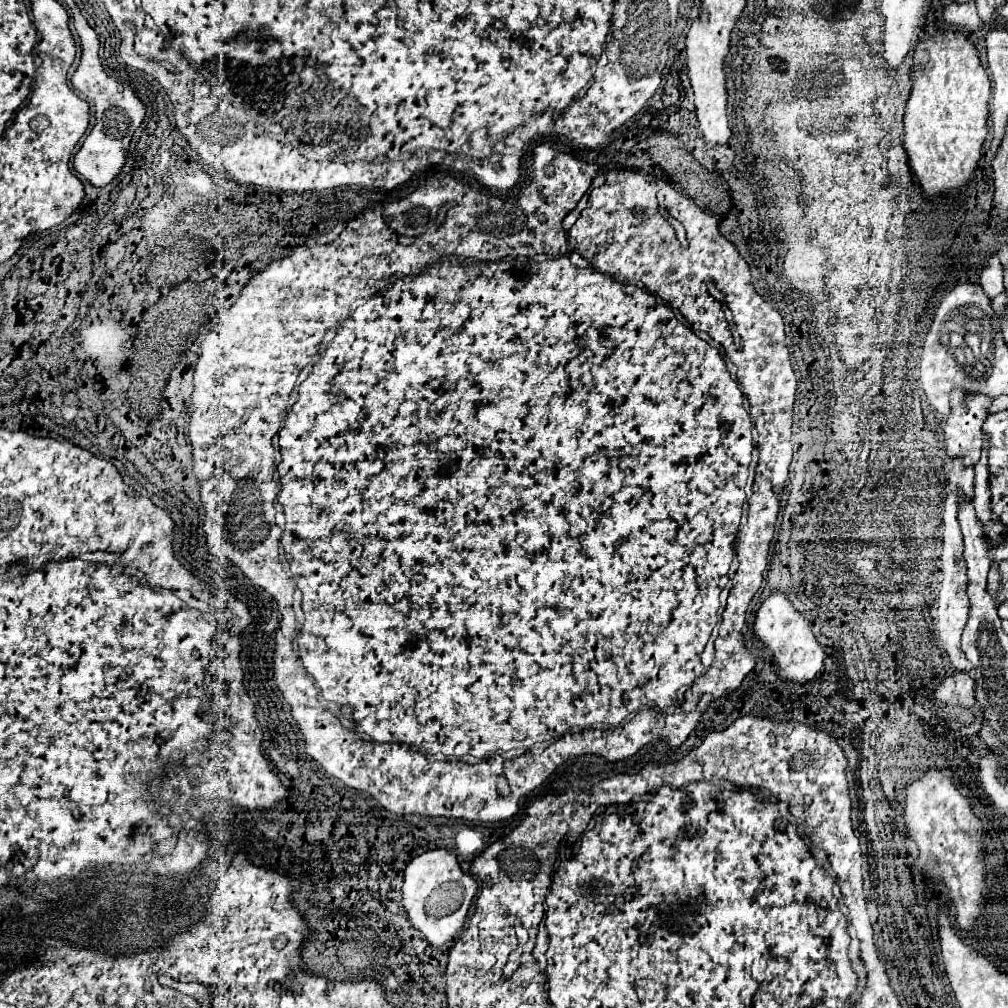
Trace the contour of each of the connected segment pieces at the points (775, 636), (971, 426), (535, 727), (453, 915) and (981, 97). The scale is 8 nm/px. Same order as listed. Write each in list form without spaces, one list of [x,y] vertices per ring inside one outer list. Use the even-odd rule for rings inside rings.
[[[774,591],[770,593],[762,607],[756,613],[756,623],[754,623],[754,633],[766,643],[766,647],[772,651],[776,663],[778,663],[778,673],[782,675],[784,681],[796,681],[796,683],[806,683],[816,677],[816,673],[822,669],[824,652],[819,645],[810,621],[794,609],[794,605],[788,601],[784,591]]]
[[[954,389],[950,393],[952,413],[944,425],[944,447],[950,457],[962,457],[964,465],[976,465],[982,449],[982,423],[986,419],[988,397],[976,395],[972,401],[962,401],[964,391]]]
[[[544,143],[544,145],[538,145],[538,147],[536,147],[536,149],[534,149],[534,179],[532,179],[532,183],[530,183],[530,185],[528,185],[528,187],[524,187],[524,189],[522,189],[522,191],[520,191],[520,197],[518,197],[518,199],[500,199],[500,197],[492,197],[492,195],[486,195],[486,193],[484,193],[484,195],[480,195],[480,191],[474,191],[474,189],[472,189],[472,187],[468,187],[468,185],[462,185],[462,183],[458,183],[458,181],[456,181],[456,179],[452,179],[452,177],[448,177],[448,175],[444,175],[444,177],[434,177],[434,181],[430,181],[430,183],[428,183],[428,185],[424,185],[424,187],[420,187],[420,189],[416,189],[416,191],[414,191],[414,193],[412,193],[412,195],[410,195],[410,197],[406,197],[406,199],[402,199],[402,201],[394,201],[394,203],[388,203],[388,205],[370,205],[370,207],[368,207],[368,209],[364,209],[364,211],[362,211],[362,213],[360,213],[360,215],[358,215],[358,217],[356,217],[356,219],[352,219],[352,221],[350,221],[350,223],[348,223],[348,227],[346,227],[346,229],[344,229],[344,231],[342,231],[342,233],[340,233],[340,235],[338,235],[338,237],[336,237],[336,239],[334,239],[334,241],[330,241],[330,243],[316,243],[316,241],[306,241],[306,243],[304,243],[304,245],[300,245],[300,247],[296,247],[296,249],[294,249],[294,253],[292,253],[292,255],[288,255],[288,257],[284,257],[284,259],[282,259],[282,261],[274,261],[274,263],[270,263],[270,265],[268,265],[268,267],[266,267],[266,271],[262,271],[262,273],[258,273],[258,275],[254,275],[254,277],[252,277],[252,279],[250,279],[250,281],[248,281],[248,285],[246,285],[246,287],[244,287],[244,289],[242,289],[242,293],[240,293],[240,297],[238,297],[238,301],[236,301],[236,303],[234,303],[234,305],[232,305],[232,307],[230,307],[230,309],[228,309],[228,311],[222,311],[222,313],[220,313],[220,315],[218,315],[218,321],[216,321],[216,327],[214,327],[214,329],[212,329],[212,331],[210,331],[210,333],[208,333],[208,335],[206,335],[206,337],[202,337],[202,341],[200,341],[200,353],[198,353],[198,361],[197,361],[197,363],[196,363],[196,371],[194,371],[194,393],[192,393],[192,403],[194,403],[194,413],[192,413],[192,419],[190,419],[190,443],[192,443],[192,449],[194,449],[194,451],[192,451],[192,453],[194,453],[194,473],[196,473],[196,477],[198,477],[198,479],[200,479],[200,483],[202,483],[202,489],[200,489],[200,497],[202,497],[202,503],[204,503],[204,507],[206,507],[206,519],[204,519],[204,531],[206,531],[206,541],[208,541],[208,547],[210,547],[210,553],[212,553],[212,555],[214,555],[214,557],[218,557],[218,559],[226,559],[226,561],[232,561],[232,563],[234,563],[234,565],[238,565],[238,567],[240,567],[240,569],[242,569],[242,573],[246,573],[246,577],[250,577],[250,579],[252,579],[252,581],[254,581],[254,583],[256,583],[256,585],[260,585],[260,587],[262,587],[262,589],[266,589],[266,591],[268,591],[268,593],[272,593],[272,597],[274,597],[274,599],[276,599],[276,601],[278,601],[278,607],[280,607],[280,613],[282,613],[282,619],[280,619],[280,625],[278,625],[278,629],[276,629],[276,651],[274,651],[274,679],[276,679],[276,685],[278,685],[278,687],[280,687],[280,691],[282,691],[282,695],[284,695],[284,697],[286,697],[286,699],[288,699],[288,703],[290,703],[290,707],[292,707],[292,715],[294,715],[294,719],[296,719],[296,723],[298,723],[298,725],[300,725],[300,729],[302,729],[302,733],[304,733],[304,737],[306,737],[306,753],[308,753],[308,755],[310,755],[310,753],[312,753],[312,755],[314,755],[314,759],[316,759],[316,753],[320,753],[320,755],[318,755],[318,763],[320,763],[320,765],[322,765],[322,769],[324,769],[324,771],[326,771],[326,773],[328,773],[328,775],[332,775],[332,777],[336,777],[336,779],[340,779],[340,781],[342,781],[342,783],[344,783],[344,785],[348,785],[348,787],[354,787],[354,789],[360,789],[360,791],[366,791],[366,793],[370,793],[370,795],[372,795],[372,797],[374,797],[374,799],[376,799],[376,801],[378,801],[378,803],[380,803],[380,805],[382,805],[382,807],[384,807],[384,809],[386,809],[386,811],[392,811],[392,813],[398,813],[398,815],[406,815],[406,813],[416,813],[416,815],[430,815],[430,817],[436,817],[436,815],[440,815],[440,817],[446,817],[446,818],[455,818],[455,819],[461,819],[461,820],[464,820],[464,821],[469,821],[469,822],[472,822],[472,823],[475,823],[475,824],[476,824],[476,823],[494,823],[494,822],[496,822],[496,821],[500,821],[500,819],[508,819],[508,817],[513,817],[513,816],[514,816],[514,815],[516,815],[516,814],[517,814],[517,813],[518,813],[518,811],[519,811],[519,809],[520,809],[520,799],[522,799],[522,797],[525,797],[525,796],[526,796],[526,795],[528,795],[528,793],[530,793],[530,791],[534,791],[534,789],[536,789],[536,787],[540,787],[540,785],[542,785],[542,783],[544,783],[544,781],[546,781],[546,779],[548,779],[548,775],[550,775],[550,773],[552,773],[552,771],[554,771],[554,769],[556,769],[556,767],[558,767],[558,765],[560,765],[560,763],[564,763],[564,761],[566,761],[566,759],[568,759],[568,757],[572,757],[572,755],[578,755],[578,757],[580,757],[580,756],[582,756],[582,755],[587,755],[587,754],[595,754],[595,755],[596,755],[596,754],[597,754],[597,755],[598,755],[598,756],[601,756],[601,757],[603,757],[603,758],[604,758],[604,759],[606,759],[606,760],[607,760],[607,761],[609,761],[609,762],[616,762],[616,761],[620,761],[620,759],[626,759],[626,757],[630,757],[630,755],[634,755],[634,753],[636,753],[636,751],[638,751],[638,749],[640,749],[640,747],[642,747],[642,745],[646,745],[646,743],[652,743],[652,741],[656,741],[656,739],[666,739],[666,741],[668,741],[668,743],[670,743],[670,745],[672,745],[672,747],[678,747],[678,745],[680,745],[680,743],[684,743],[684,741],[686,741],[686,737],[688,737],[688,735],[690,735],[690,731],[692,731],[692,729],[694,729],[694,727],[696,727],[696,723],[698,723],[698,719],[700,719],[700,718],[701,718],[701,713],[700,713],[700,712],[699,712],[699,713],[698,713],[698,711],[697,711],[697,709],[696,709],[696,708],[695,708],[695,707],[697,707],[697,705],[698,705],[698,703],[699,703],[699,701],[700,701],[700,699],[701,699],[701,698],[702,698],[702,696],[703,696],[703,695],[706,695],[706,693],[708,693],[708,691],[734,691],[734,689],[738,689],[738,687],[740,687],[740,683],[742,683],[742,679],[744,679],[744,677],[746,677],[746,675],[748,675],[748,673],[750,673],[750,671],[752,671],[752,669],[754,669],[754,665],[756,665],[756,659],[754,659],[754,657],[752,657],[752,653],[750,653],[750,651],[748,651],[748,649],[746,649],[746,643],[744,643],[744,637],[742,637],[742,629],[744,629],[744,625],[746,625],[746,609],[748,609],[748,603],[750,603],[750,599],[752,599],[752,597],[754,597],[754,593],[756,593],[756,591],[758,591],[758,587],[760,587],[760,583],[762,583],[762,571],[764,571],[764,569],[766,569],[766,561],[768,561],[768,549],[770,549],[770,541],[772,541],[772,537],[774,537],[774,525],[776,525],[776,517],[778,517],[778,509],[780,509],[780,493],[782,493],[782,489],[784,489],[784,481],[786,481],[786,479],[788,479],[788,467],[790,467],[790,461],[792,461],[792,445],[790,445],[790,435],[792,435],[792,407],[794,407],[794,397],[796,397],[796,377],[794,377],[794,371],[792,371],[792,365],[790,365],[790,357],[788,357],[788,347],[786,347],[786,341],[784,341],[784,335],[786,335],[786,333],[784,333],[784,319],[782,319],[782,315],[780,315],[780,313],[778,313],[778,311],[776,311],[776,309],[774,309],[774,307],[772,307],[772,305],[770,305],[770,303],[766,303],[766,301],[764,301],[764,299],[762,299],[762,297],[760,297],[760,295],[758,295],[758,293],[756,293],[756,289],[754,289],[754,287],[752,287],[752,275],[750,275],[750,265],[748,265],[748,263],[746,263],[746,259],[744,259],[744,257],[742,257],[742,255],[740,255],[740,253],[738,253],[738,249],[736,249],[736,247],[734,247],[734,245],[732,245],[732,243],[730,243],[730,241],[728,241],[728,239],[726,239],[726,237],[722,237],[722,234],[721,234],[721,233],[720,233],[720,231],[718,231],[718,219],[716,219],[716,217],[712,217],[712,215],[706,215],[706,213],[704,213],[704,211],[702,211],[702,209],[700,209],[700,207],[696,207],[696,205],[694,205],[694,203],[692,203],[692,201],[690,201],[690,199],[686,199],[686,197],[684,197],[684,195],[680,195],[680,193],[678,193],[678,191],[674,191],[674,189],[672,189],[672,187],[670,187],[670,185],[666,185],[666,183],[664,183],[664,181],[660,181],[660,179],[656,179],[656,177],[646,177],[646,175],[640,175],[640,173],[636,173],[636,171],[610,171],[610,173],[608,173],[608,175],[606,175],[606,183],[604,183],[604,185],[602,185],[602,187],[598,187],[598,189],[594,189],[594,191],[592,191],[592,193],[590,193],[590,197],[588,197],[588,207],[586,207],[586,209],[584,209],[584,211],[582,211],[582,215],[580,215],[580,217],[578,217],[578,221],[576,221],[576,223],[574,223],[574,225],[572,225],[572,227],[570,227],[570,229],[568,229],[568,231],[564,231],[564,229],[562,229],[562,217],[564,217],[564,215],[568,215],[568,213],[570,213],[570,211],[572,211],[572,209],[574,209],[574,207],[576,207],[576,205],[578,205],[578,201],[580,201],[580,199],[582,199],[582,195],[584,195],[584,193],[586,193],[586,191],[588,191],[588,189],[590,189],[590,185],[592,185],[592,179],[594,179],[594,177],[596,177],[596,167],[590,167],[590,165],[588,165],[588,163],[582,163],[582,161],[578,161],[578,159],[576,159],[576,157],[572,157],[572,155],[568,155],[568,153],[562,153],[562,151],[556,151],[556,149],[552,149],[552,147],[550,147],[550,145],[548,145],[548,143]],[[662,205],[664,205],[664,207],[666,207],[666,209],[668,209],[668,215],[670,215],[670,217],[674,217],[674,219],[678,219],[678,221],[682,221],[682,225],[684,225],[684,229],[686,229],[686,235],[688,235],[688,247],[680,247],[680,243],[678,243],[678,239],[676,239],[676,235],[674,235],[674,229],[672,229],[672,225],[670,225],[670,223],[668,223],[668,221],[666,221],[666,219],[664,219],[664,217],[662,217],[662,215],[660,215],[660,209],[662,209]],[[574,251],[576,251],[576,253],[580,253],[580,255],[582,255],[582,257],[584,257],[584,259],[588,259],[588,263],[590,263],[590,265],[592,265],[592,267],[596,267],[596,269],[598,269],[598,271],[602,271],[602,273],[598,273],[598,271],[596,271],[596,269],[590,269],[590,267],[584,267],[584,269],[582,269],[582,267],[576,267],[576,265],[574,265],[574,263],[572,263],[572,261],[570,261],[570,257],[569,257],[569,255],[570,255],[570,253],[574,253]],[[710,266],[712,266],[712,277],[714,277],[714,281],[716,281],[716,283],[718,283],[718,289],[720,289],[720,291],[722,291],[722,293],[724,293],[724,295],[726,295],[726,299],[724,299],[724,296],[723,296],[723,294],[722,294],[722,293],[721,293],[721,292],[720,292],[720,291],[719,291],[719,290],[718,290],[718,289],[717,289],[717,288],[716,288],[716,285],[715,285],[715,283],[714,283],[714,282],[713,282],[713,281],[709,281],[709,282],[708,282],[708,283],[707,283],[707,289],[706,289],[706,281],[708,281],[708,279],[710,279]],[[727,305],[728,305],[728,307],[730,307],[730,311],[732,311],[732,313],[734,313],[734,321],[736,321],[736,329],[738,329],[738,333],[740,333],[740,337],[742,337],[742,345],[741,345],[741,338],[740,338],[740,349],[741,349],[741,348],[742,348],[742,351],[740,351],[740,353],[736,353],[736,355],[734,355],[734,359],[732,359],[732,361],[734,361],[734,365],[736,365],[736,367],[738,367],[738,371],[736,371],[736,379],[738,379],[738,383],[740,383],[740,389],[741,389],[741,390],[742,390],[742,391],[740,391],[740,389],[738,389],[738,383],[736,383],[736,381],[734,381],[734,379],[732,379],[732,375],[730,375],[730,373],[728,373],[728,369],[726,369],[726,363],[724,363],[724,359],[722,359],[722,357],[724,357],[724,358],[725,358],[725,359],[728,359],[728,357],[726,357],[726,353],[724,353],[724,349],[728,349],[728,347],[732,347],[732,343],[734,343],[734,345],[735,345],[735,346],[736,346],[736,341],[734,341],[734,335],[732,335],[732,333],[730,333],[730,326],[729,326],[729,329],[728,329],[728,323],[726,323],[726,313],[724,313],[724,307],[727,307]],[[276,433],[279,433],[279,441],[278,441],[278,446],[279,446],[279,447],[278,447],[278,448],[276,448],[276,447],[274,447],[274,445],[273,445],[273,440],[274,440],[274,439],[273,439],[273,438],[274,438],[274,435],[276,435]],[[744,501],[745,501],[745,503],[746,503],[746,502],[748,502],[748,503],[750,503],[750,509],[748,509],[748,523],[746,523],[746,527],[744,527],[744,529],[742,529],[742,535],[738,535],[738,534],[739,534],[739,533],[740,533],[740,532],[741,532],[741,531],[739,531],[739,528],[738,528],[738,525],[739,525],[739,527],[740,527],[740,523],[741,523],[741,520],[740,520],[740,517],[742,517],[742,514],[743,514],[743,506],[742,506],[742,505],[744,505],[744,504],[745,504],[745,503],[744,503]],[[254,509],[256,509],[256,511],[276,511],[276,516],[275,516],[275,519],[274,519],[274,521],[270,521],[270,523],[268,523],[268,521],[266,521],[266,523],[262,523],[262,521],[260,521],[260,523],[254,523]],[[684,685],[686,685],[686,686],[690,686],[690,689],[689,689],[689,690],[688,690],[688,691],[686,691],[686,692],[685,692],[685,694],[684,694],[684,698],[683,698],[683,700],[681,700],[681,701],[678,701],[678,700],[677,700],[677,701],[676,701],[676,691],[678,691],[678,689],[680,689],[680,687],[684,687]],[[336,705],[338,705],[338,707],[340,707],[340,711],[342,711],[342,713],[341,713],[341,712],[338,712],[338,713],[339,713],[339,714],[336,714],[336,715],[333,715],[333,714],[332,714],[332,713],[333,713],[333,712],[334,712],[334,710],[336,710],[336,709],[337,709],[337,706],[336,706]],[[441,753],[444,753],[444,754],[443,754],[443,755],[444,755],[444,756],[445,756],[445,755],[456,755],[456,757],[457,757],[457,758],[458,758],[458,759],[460,759],[460,757],[462,757],[462,755],[464,755],[464,756],[465,756],[465,763],[464,763],[464,761],[460,761],[460,760],[458,760],[458,759],[456,759],[456,758],[454,758],[454,761],[450,761],[450,760],[448,760],[448,761],[446,761],[446,760],[447,760],[447,758],[444,758],[444,757],[443,757],[443,755],[442,755],[442,754],[441,754]],[[498,775],[502,775],[502,779],[506,779],[506,783],[508,783],[508,789],[502,789],[502,793],[500,793],[500,785],[498,785]]]
[[[446,849],[426,851],[414,857],[404,871],[404,885],[402,885],[402,905],[408,913],[408,919],[414,929],[418,929],[432,947],[450,945],[452,939],[462,931],[470,903],[476,895],[476,881],[462,873],[456,855]]]
[[[938,31],[932,37],[924,35],[914,53],[912,93],[904,111],[902,147],[906,151],[912,175],[926,195],[934,197],[944,195],[946,191],[960,191],[974,177],[974,171],[982,157],[982,143],[988,135],[988,99],[990,81],[984,67],[980,65],[978,51],[968,41],[968,37],[956,31]]]

